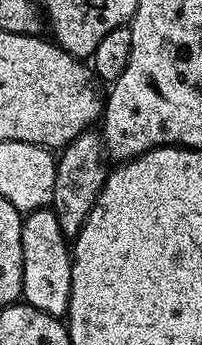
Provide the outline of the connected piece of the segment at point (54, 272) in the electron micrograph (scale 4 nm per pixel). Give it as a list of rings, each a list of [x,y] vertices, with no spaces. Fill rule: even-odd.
[[[51,207],[34,209],[22,219],[22,300],[23,303],[57,318],[68,316],[72,293],[72,253],[69,241],[58,226]]]

